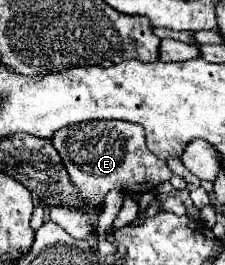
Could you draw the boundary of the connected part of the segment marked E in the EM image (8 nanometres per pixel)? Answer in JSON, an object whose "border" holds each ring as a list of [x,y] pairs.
{"border":[[[95,120],[61,128],[53,136],[53,146],[59,152],[71,182],[79,192],[79,200],[101,204],[111,190],[123,194],[143,194],[155,190],[173,174],[145,146],[145,134],[139,124],[119,120]]]}

